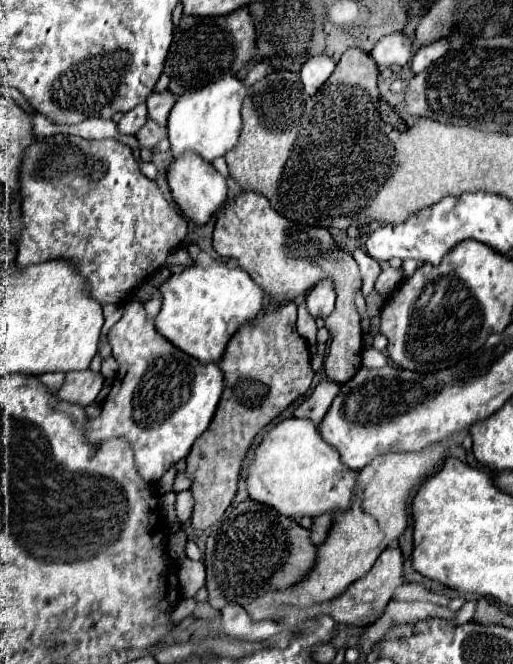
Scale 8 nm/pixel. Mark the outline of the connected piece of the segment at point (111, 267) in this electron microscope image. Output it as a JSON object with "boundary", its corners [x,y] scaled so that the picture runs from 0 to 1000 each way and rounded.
{"boundary":[[[135,202],[72,208],[49,226],[41,292],[45,349],[37,358],[33,401],[49,404],[103,389],[138,392],[166,416],[177,446],[197,458],[240,458],[271,428],[322,398],[326,383],[345,373],[365,352],[361,328],[329,310],[314,283],[275,262],[267,241],[255,235],[255,223],[220,208],[189,214]]]}

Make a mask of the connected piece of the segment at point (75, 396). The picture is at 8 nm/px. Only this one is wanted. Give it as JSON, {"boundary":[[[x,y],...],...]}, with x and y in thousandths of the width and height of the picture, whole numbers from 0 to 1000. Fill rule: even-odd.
{"boundary":[[[173,554],[166,560],[135,560],[111,596],[119,602],[170,611],[189,599],[197,581],[201,581],[201,566],[193,560],[185,563]]]}

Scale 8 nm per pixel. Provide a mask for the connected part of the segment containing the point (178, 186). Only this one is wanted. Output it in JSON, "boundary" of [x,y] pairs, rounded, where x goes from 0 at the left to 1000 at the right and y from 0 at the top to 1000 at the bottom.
{"boundary":[[[365,229],[349,238],[333,238],[333,247],[326,253],[326,277],[333,286],[333,298],[341,301],[349,316],[388,340],[396,340],[415,322],[423,322],[442,301],[439,268],[411,250],[411,244],[392,241],[392,235],[380,235],[376,229]]]}

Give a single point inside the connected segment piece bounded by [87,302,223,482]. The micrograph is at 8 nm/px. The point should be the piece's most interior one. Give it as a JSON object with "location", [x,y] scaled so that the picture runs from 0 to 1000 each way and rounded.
{"location":[324,601]}

